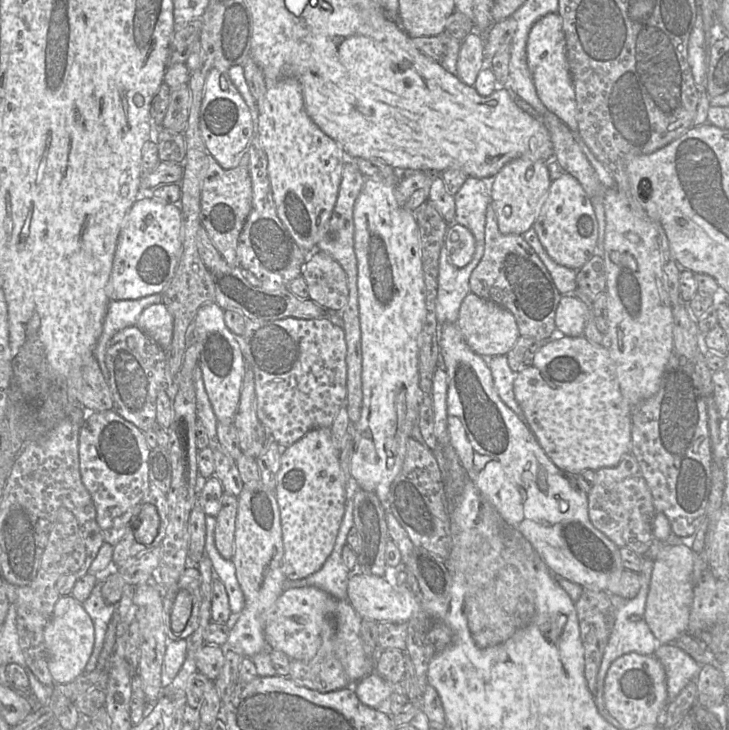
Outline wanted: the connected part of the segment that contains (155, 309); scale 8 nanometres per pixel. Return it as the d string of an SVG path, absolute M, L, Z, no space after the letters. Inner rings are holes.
M161 302L146 307L136 324L152 340L167 350L172 342L173 317Z

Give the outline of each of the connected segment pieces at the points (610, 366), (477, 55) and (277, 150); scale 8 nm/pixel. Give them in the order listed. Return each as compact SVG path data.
M584 335L579 337L553 338L540 348L534 356L529 367L517 373L514 381L514 395L523 413L524 421L535 436L536 440L545 451L551 461L562 471L569 475L577 475L585 470L599 470L611 468L619 464L622 457L631 452L631 432L632 432L632 407L623 397L616 376L615 363L609 350L603 345L592 344Z
M471 32L461 43L456 76L466 85L474 86L479 72L485 65L484 36L478 32Z
M285 78L281 80L267 80L266 85L266 92L263 96L263 99L258 99L256 104L258 108L258 136L268 160L268 175L271 183L273 200L275 202L277 215L288 230L289 234L304 252L310 254L313 251L318 251L316 250L316 243L319 232L332 215L338 197L339 187L342 179L342 170L345 163L349 159L346 157L346 154L341 146L328 135L326 135L308 116L304 107L302 87L296 79Z

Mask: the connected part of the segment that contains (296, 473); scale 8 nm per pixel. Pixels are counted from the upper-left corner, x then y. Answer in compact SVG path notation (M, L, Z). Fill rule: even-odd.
M330 428L312 429L294 444L282 448L281 466L274 491L280 511L284 548L282 572L287 580L301 580L319 571L330 556L347 503L348 488Z

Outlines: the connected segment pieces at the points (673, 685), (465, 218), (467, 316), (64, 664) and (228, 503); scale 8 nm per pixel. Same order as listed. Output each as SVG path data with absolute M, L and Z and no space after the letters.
M669 644L657 647L653 656L658 659L665 671L668 704L696 678L700 665L684 651Z
M468 177L460 190L454 195L454 222L463 225L471 231L475 238L475 253L479 262L485 250L485 224L487 207L490 204L490 194L487 184L481 179Z
M470 292L463 300L457 327L468 346L479 356L507 356L520 337L516 320L511 312Z
M71 595L61 596L44 629L48 668L55 684L67 684L85 672L94 648L95 634L92 620L83 604Z
M224 492L221 498L221 509L215 517L214 536L215 546L225 559L231 559L234 551L237 506L238 496Z

